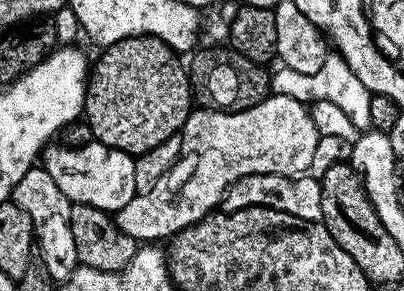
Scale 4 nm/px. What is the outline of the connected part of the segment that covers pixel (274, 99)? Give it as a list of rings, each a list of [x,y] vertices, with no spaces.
[[[271,93],[270,97],[265,98],[260,104],[255,106],[249,106],[247,110],[234,110],[233,112],[227,112],[226,110],[216,110],[213,108],[198,108],[195,109],[190,115],[186,117],[186,124],[180,131],[180,137],[194,155],[190,159],[185,159],[187,170],[182,174],[182,182],[174,182],[171,186],[167,184],[156,185],[151,188],[147,194],[135,194],[132,200],[128,200],[128,204],[124,204],[124,208],[120,208],[114,215],[114,223],[120,228],[120,232],[124,232],[128,236],[132,236],[139,244],[158,244],[161,243],[161,238],[165,240],[173,239],[175,234],[179,234],[182,230],[187,230],[189,226],[194,226],[197,222],[202,221],[207,217],[221,203],[222,198],[226,195],[226,188],[235,182],[240,180],[244,176],[252,176],[253,174],[279,174],[280,176],[288,176],[289,178],[300,177],[305,175],[312,164],[313,155],[319,140],[319,132],[315,124],[312,123],[309,109],[305,106],[305,103],[292,100],[288,96],[283,94]]]

